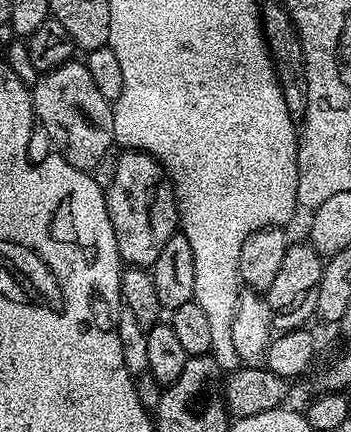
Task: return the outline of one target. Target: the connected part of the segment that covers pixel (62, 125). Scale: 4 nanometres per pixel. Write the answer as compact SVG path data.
M72 60L40 73L30 91L34 117L43 121L48 136L59 145L56 146L58 153L69 164L73 164L73 168L94 171L95 165L112 153L115 112L112 103L107 102L105 96L101 96L101 91L94 86L86 61Z

